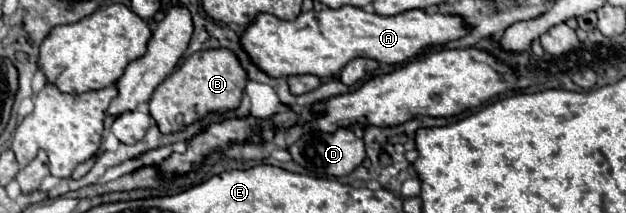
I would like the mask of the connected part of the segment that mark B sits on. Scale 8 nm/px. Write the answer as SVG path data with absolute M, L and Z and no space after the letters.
M202 50L200 54L192 54L154 90L148 102L150 116L156 120L160 132L164 134L184 130L192 122L202 120L208 112L234 110L240 104L246 82L248 76L230 50Z

